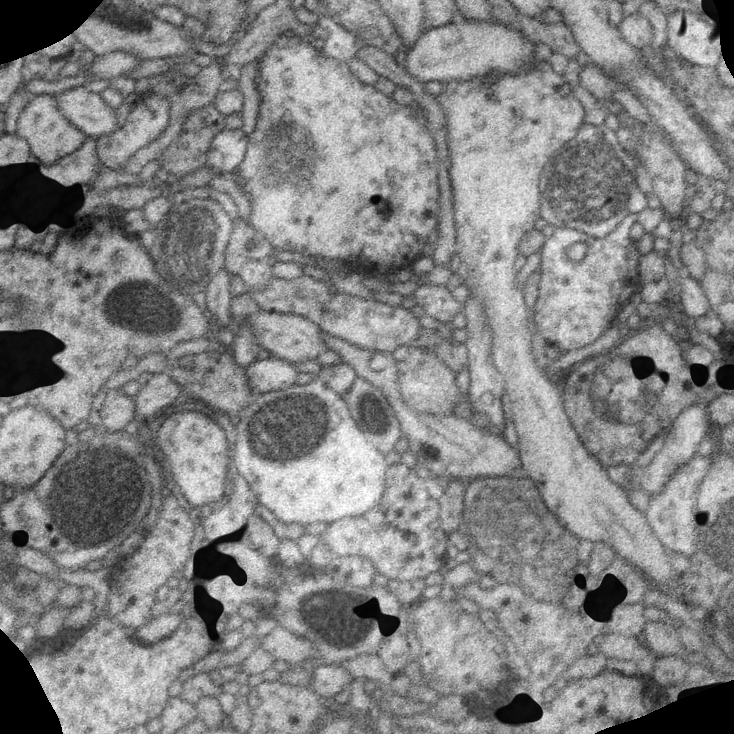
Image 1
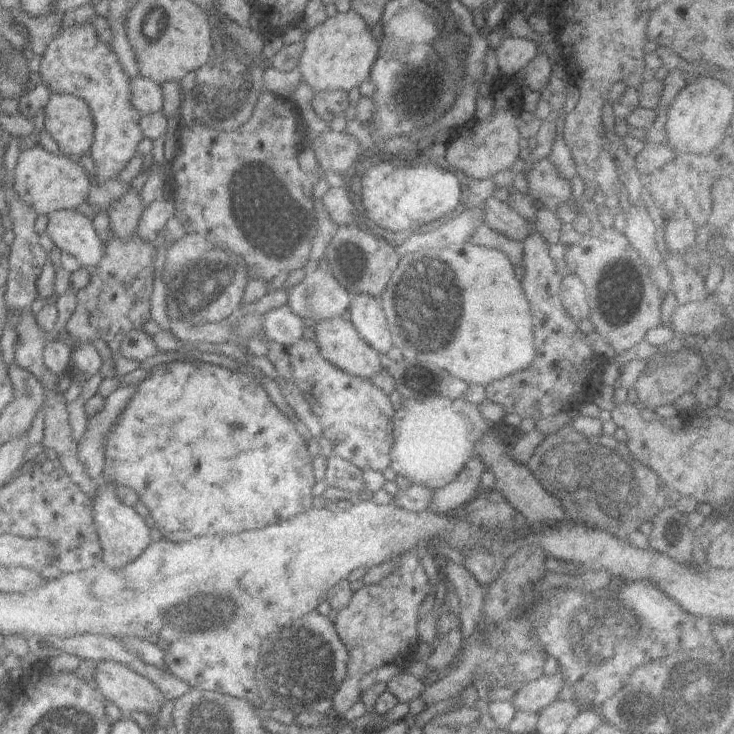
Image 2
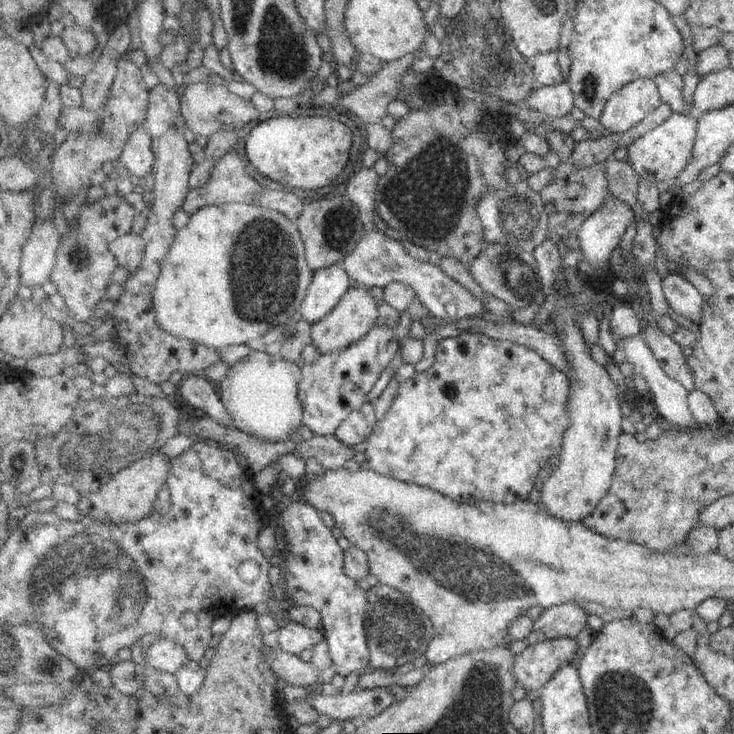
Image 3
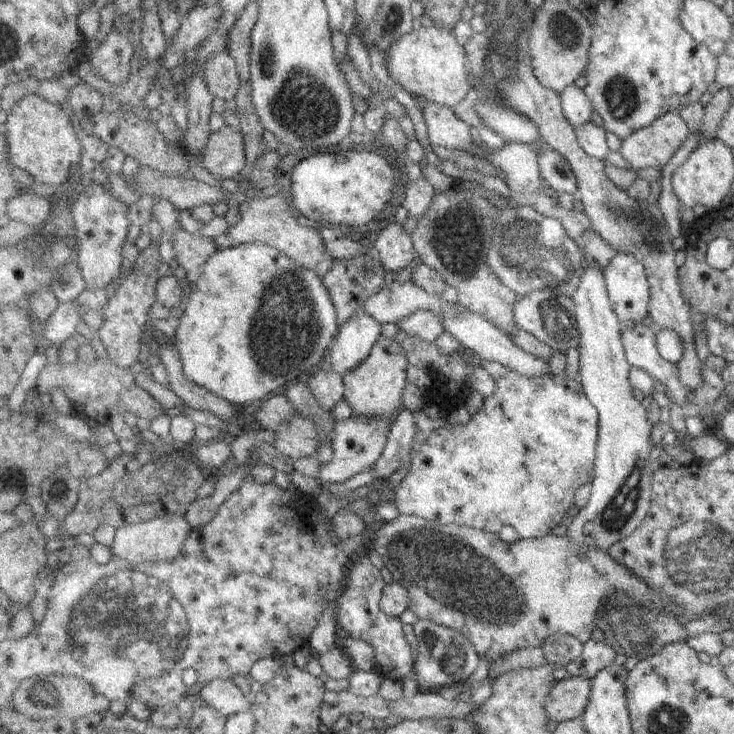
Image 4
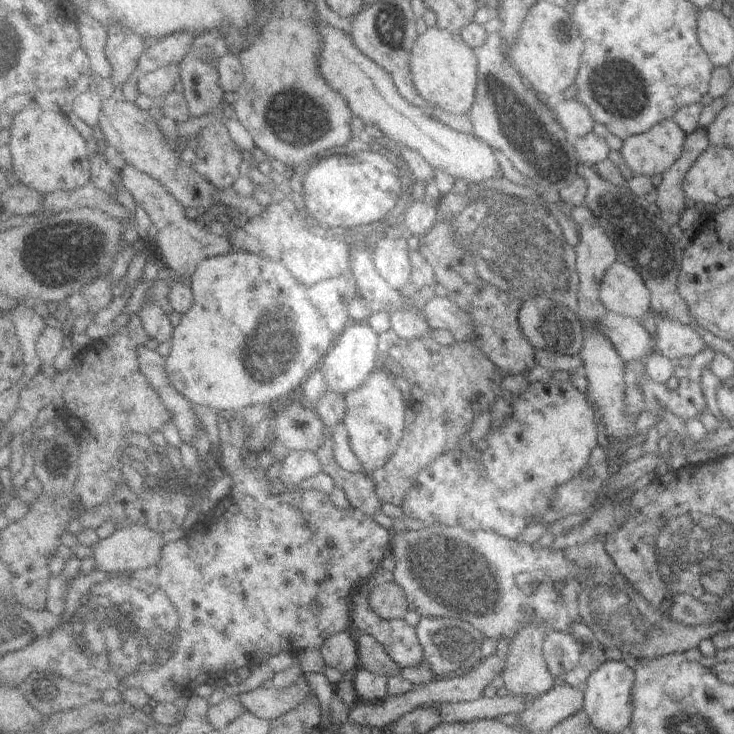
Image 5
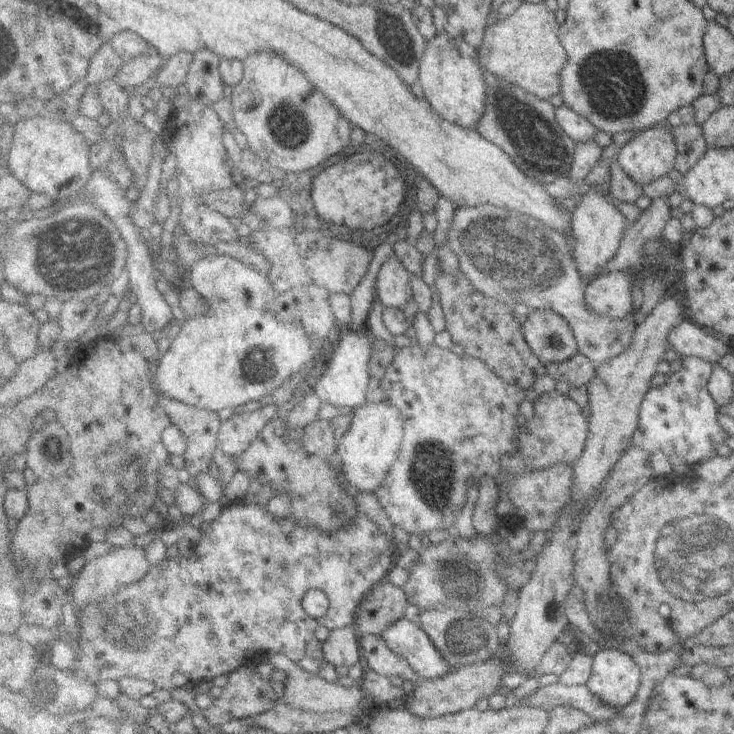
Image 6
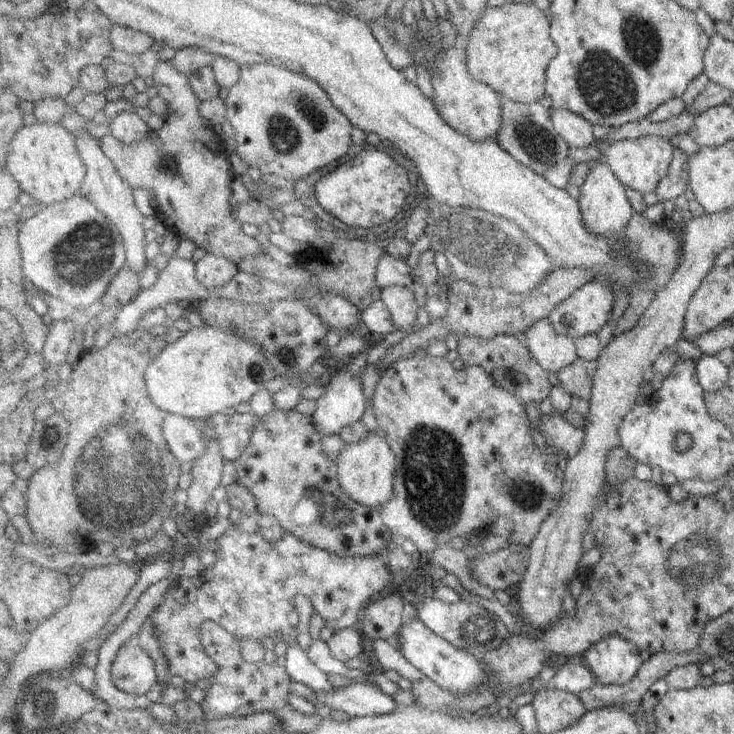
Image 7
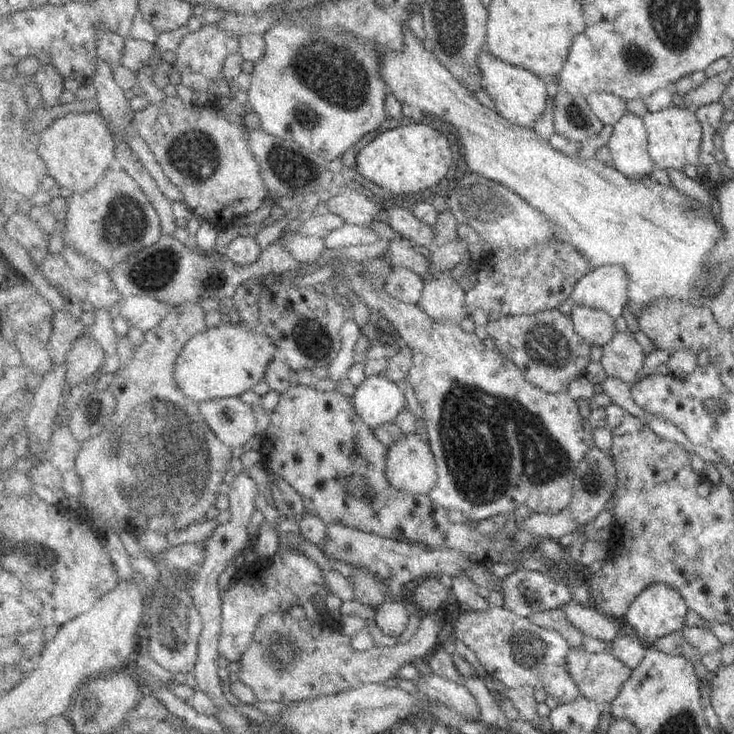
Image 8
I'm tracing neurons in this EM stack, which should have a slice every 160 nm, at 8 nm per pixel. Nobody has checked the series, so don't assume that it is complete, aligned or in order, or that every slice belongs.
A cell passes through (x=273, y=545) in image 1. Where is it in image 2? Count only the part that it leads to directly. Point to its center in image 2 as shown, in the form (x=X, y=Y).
(x=501, y=220)

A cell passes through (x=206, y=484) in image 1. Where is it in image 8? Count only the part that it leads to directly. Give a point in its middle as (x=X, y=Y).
(x=409, y=159)

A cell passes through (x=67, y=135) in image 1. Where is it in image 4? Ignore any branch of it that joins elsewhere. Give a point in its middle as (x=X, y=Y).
(x=709, y=174)

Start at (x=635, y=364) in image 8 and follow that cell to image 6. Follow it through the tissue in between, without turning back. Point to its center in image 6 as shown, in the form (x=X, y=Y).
(x=580, y=371)

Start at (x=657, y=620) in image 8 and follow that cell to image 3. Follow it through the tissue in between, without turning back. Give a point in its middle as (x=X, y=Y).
(x=566, y=717)

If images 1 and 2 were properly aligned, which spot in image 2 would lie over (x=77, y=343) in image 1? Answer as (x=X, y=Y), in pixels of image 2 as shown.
(x=267, y=132)

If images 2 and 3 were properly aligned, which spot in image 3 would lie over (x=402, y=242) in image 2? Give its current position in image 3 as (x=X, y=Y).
(x=299, y=204)

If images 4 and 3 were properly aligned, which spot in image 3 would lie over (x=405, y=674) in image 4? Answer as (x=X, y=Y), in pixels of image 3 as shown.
(x=362, y=638)

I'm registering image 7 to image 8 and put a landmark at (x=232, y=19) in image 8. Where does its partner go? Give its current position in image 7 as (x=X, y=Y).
(x=200, y=39)

